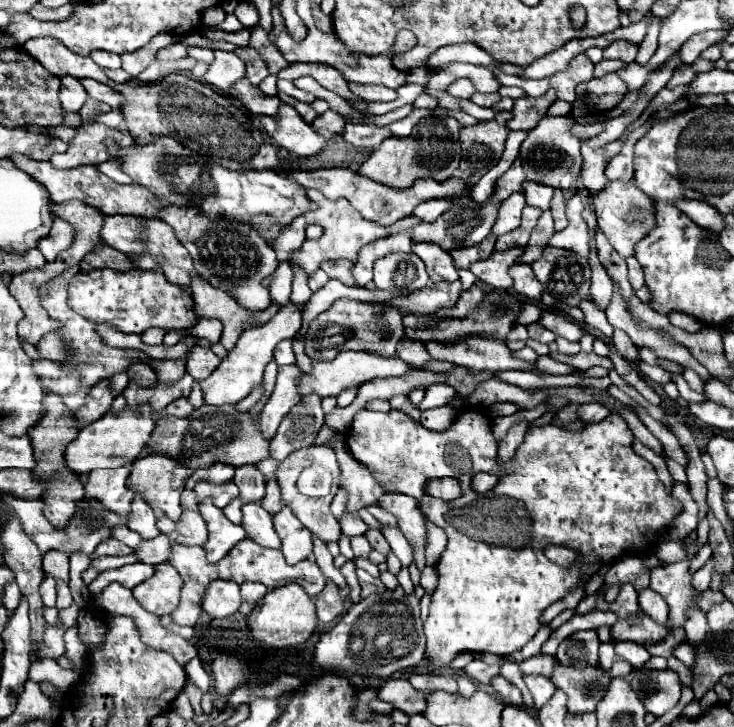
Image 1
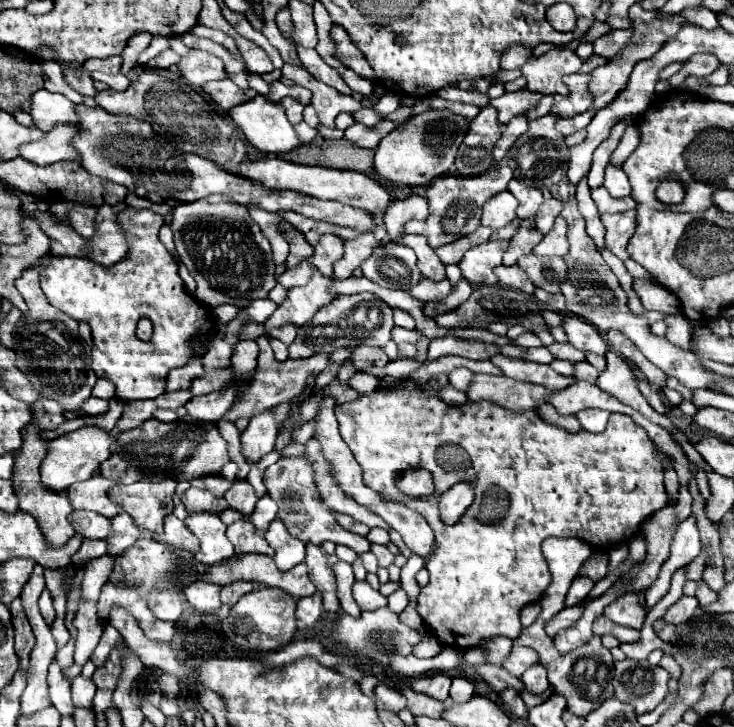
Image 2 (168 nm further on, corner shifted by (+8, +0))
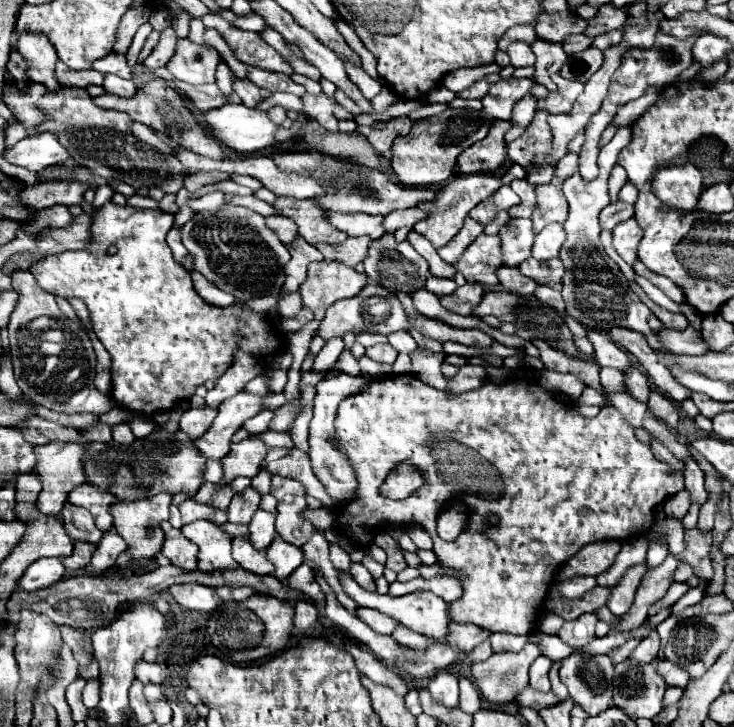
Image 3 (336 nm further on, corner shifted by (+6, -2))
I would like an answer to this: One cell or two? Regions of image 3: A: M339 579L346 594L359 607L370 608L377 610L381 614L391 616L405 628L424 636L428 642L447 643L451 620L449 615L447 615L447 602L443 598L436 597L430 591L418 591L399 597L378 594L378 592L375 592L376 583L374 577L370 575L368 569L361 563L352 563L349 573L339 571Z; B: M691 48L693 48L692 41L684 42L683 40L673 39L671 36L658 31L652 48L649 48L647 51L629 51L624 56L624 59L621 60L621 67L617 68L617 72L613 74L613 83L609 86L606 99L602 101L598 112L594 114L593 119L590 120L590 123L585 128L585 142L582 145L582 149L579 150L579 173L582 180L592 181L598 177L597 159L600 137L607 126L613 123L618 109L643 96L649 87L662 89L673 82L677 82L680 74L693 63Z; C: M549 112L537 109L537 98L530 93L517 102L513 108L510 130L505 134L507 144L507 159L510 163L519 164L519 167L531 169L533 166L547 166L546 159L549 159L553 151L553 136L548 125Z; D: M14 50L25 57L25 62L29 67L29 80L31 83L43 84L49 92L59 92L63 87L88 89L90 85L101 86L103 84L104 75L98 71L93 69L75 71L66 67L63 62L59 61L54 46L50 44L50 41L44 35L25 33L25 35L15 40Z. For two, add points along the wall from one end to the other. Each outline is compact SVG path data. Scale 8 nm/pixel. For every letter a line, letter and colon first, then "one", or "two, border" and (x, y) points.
A: two, border (349, 572), (351, 577), (361, 587), (374, 591)
B: one
C: two, border (537, 109), (521, 135), (507, 144)
D: two, border (58, 60), (55, 63), (54, 76), (63, 86)

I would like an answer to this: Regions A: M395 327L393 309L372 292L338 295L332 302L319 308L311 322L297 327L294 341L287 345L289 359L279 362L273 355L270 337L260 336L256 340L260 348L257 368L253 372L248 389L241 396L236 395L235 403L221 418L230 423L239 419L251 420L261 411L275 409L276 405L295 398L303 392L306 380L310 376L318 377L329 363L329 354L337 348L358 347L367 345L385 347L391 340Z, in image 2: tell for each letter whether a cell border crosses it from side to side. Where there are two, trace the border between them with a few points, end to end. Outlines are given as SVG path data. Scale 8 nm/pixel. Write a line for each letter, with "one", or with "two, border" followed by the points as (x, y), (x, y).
A: two, border (327, 355), (325, 353), (315, 353), (307, 357), (289, 359)

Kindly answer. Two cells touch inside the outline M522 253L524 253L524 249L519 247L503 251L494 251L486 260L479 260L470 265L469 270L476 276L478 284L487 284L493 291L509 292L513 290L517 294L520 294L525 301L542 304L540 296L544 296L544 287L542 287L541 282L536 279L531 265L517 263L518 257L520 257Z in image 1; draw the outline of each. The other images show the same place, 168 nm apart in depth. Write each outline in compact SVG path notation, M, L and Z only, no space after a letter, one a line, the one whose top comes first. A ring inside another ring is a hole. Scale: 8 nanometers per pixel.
M519 247L494 251L486 260L479 260L470 265L469 270L476 276L478 284L487 284L493 291L509 292L513 289L510 267L517 264L522 253L524 249Z
M517 263L510 267L510 277L513 278L513 291L520 294L525 301L542 304L540 296L543 297L544 287L536 279L531 265Z

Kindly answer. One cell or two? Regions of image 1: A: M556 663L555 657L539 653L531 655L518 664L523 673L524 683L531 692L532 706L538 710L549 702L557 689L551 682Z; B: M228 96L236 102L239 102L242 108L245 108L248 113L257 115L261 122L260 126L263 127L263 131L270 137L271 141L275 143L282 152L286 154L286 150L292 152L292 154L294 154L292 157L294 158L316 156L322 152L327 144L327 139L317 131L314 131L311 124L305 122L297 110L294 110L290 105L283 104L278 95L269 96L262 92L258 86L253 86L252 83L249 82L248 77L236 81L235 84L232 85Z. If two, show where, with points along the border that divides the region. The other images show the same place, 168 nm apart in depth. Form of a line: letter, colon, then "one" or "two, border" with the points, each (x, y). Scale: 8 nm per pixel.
A: two, border (523, 675), (538, 674), (550, 679)
B: two, border (282, 103), (274, 115), (264, 114), (259, 117)

